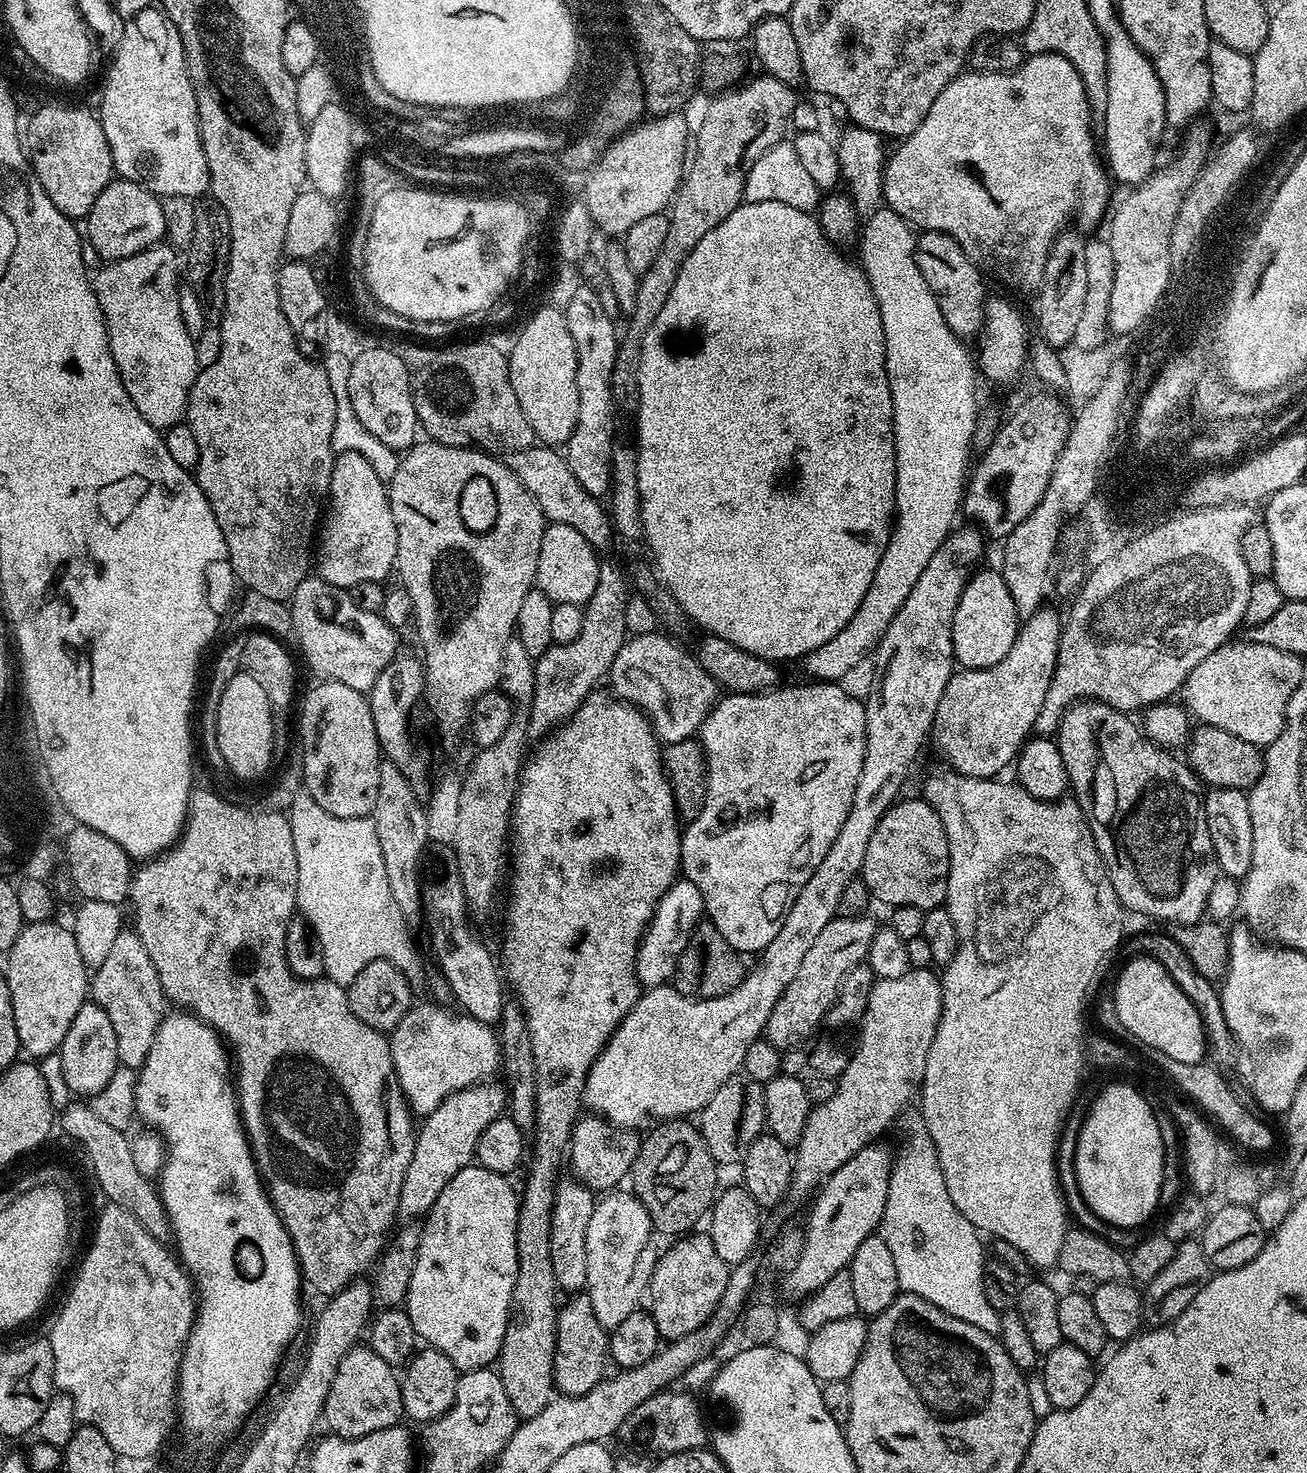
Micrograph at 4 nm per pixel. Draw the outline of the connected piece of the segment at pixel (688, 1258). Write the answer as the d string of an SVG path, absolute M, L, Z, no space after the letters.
M685 1234L673 1239L668 1249L659 1253L652 1272L650 1315L654 1318L656 1335L671 1342L696 1332L715 1314L726 1290L730 1265L718 1256L708 1234Z

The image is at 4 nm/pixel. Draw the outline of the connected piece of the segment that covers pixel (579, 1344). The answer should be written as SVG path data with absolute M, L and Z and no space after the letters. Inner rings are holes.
M576 1298L568 1308L568 1321L563 1321L562 1338L557 1339L556 1353L554 1354L554 1374L552 1382L555 1391L562 1396L581 1396L594 1386L598 1386L605 1379L604 1367L610 1364L608 1341L609 1329L598 1322L594 1314L594 1306L590 1306L587 1298ZM565 1328L565 1332L564 1332Z

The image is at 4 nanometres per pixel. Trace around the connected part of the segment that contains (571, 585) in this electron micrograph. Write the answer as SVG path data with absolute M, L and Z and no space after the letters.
M549 523L542 534L542 546L538 550L538 570L536 584L550 597L553 605L585 605L598 586L598 570L601 561L596 560L597 549L592 547L574 526Z

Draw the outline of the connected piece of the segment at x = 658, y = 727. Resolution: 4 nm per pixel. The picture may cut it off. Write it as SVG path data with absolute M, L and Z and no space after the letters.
M655 630L640 635L629 635L625 639L622 650L614 658L607 679L612 680L611 691L619 699L635 704L647 716L652 724L652 731L661 745L682 742L693 739L699 733L702 722L710 714L718 699L718 685L716 679L703 668L691 651L679 648L677 641L663 631Z

